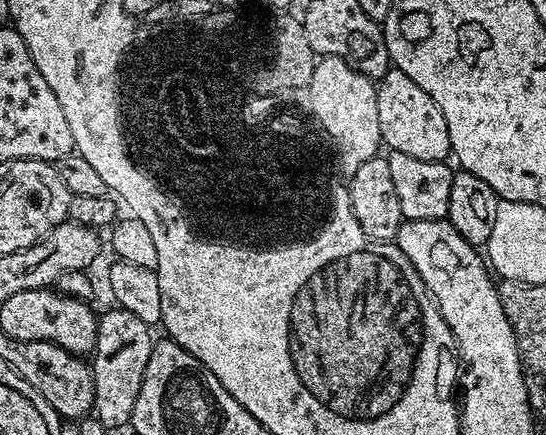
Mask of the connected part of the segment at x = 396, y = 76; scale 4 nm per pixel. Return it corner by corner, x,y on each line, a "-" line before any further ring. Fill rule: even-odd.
400,67
390,68
389,72
380,78
377,98
381,140
392,152
411,155
411,159
444,162
450,160
453,139
447,119
439,103
435,103
435,99
431,99
431,95
427,95
427,91
423,91
423,87
415,83
415,79
411,79

